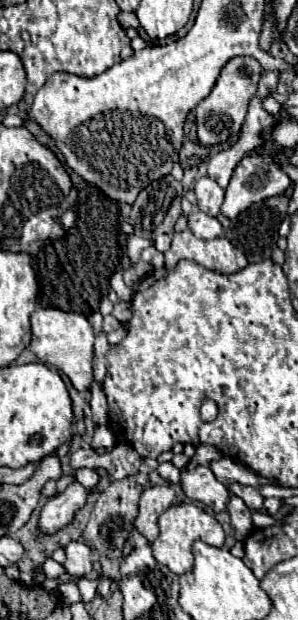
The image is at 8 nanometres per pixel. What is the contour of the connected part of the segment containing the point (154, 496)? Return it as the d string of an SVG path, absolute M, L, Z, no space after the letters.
M155 485L155 487L147 487L141 493L139 499L139 515L135 519L135 527L141 535L145 535L149 541L155 541L159 535L159 527L157 527L157 519L163 511L167 511L167 507L173 505L175 499L175 491L171 485Z

